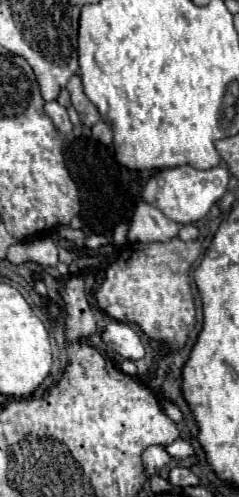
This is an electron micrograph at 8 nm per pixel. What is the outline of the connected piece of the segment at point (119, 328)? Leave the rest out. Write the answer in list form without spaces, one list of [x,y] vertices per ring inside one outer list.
[[[110,321],[108,327],[102,333],[102,341],[116,351],[118,355],[122,355],[124,359],[130,361],[138,361],[144,357],[144,345],[140,341],[140,337],[136,335],[134,329],[130,329],[126,323],[118,323],[118,321]]]

